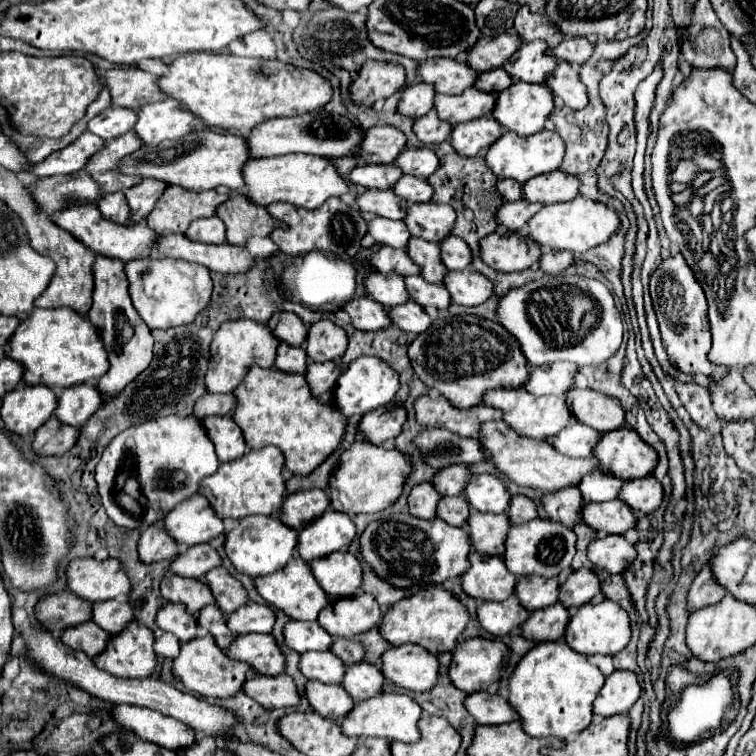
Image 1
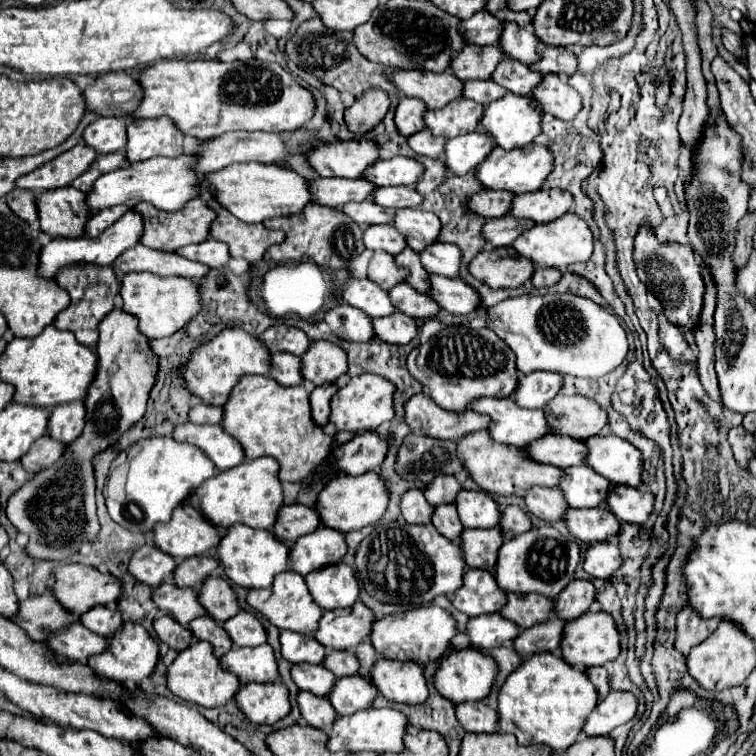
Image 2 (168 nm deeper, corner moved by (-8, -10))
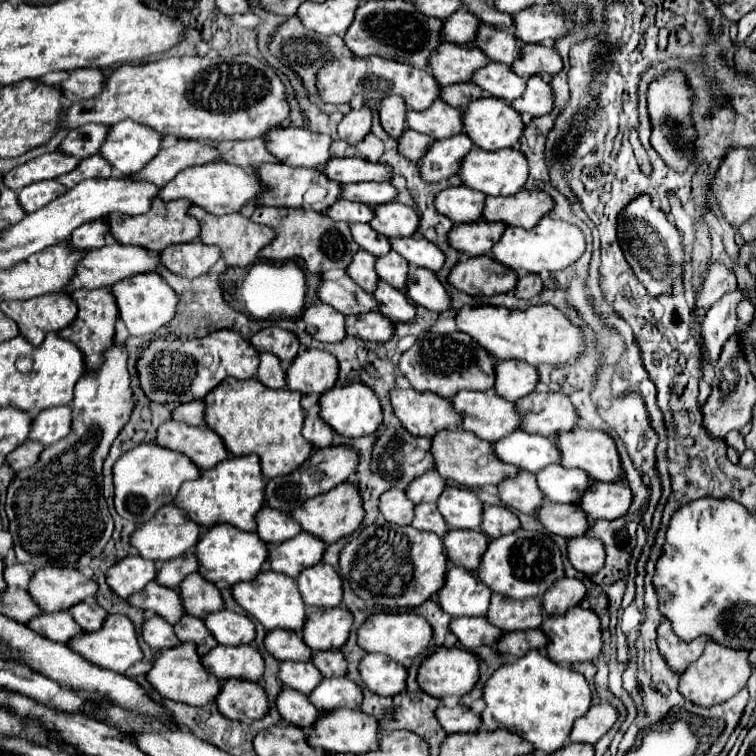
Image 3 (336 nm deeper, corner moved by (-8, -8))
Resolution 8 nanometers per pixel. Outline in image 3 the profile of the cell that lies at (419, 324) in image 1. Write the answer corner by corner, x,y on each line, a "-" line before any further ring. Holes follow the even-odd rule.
372,311
360,317
346,317
346,325
348,325
348,335
376,343
390,341
396,331
396,325
380,311

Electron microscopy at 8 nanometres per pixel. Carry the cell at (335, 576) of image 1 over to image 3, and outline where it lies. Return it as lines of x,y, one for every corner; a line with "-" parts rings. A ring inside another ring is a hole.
328,563
304,569
298,577
300,595
310,607
336,607
342,603
342,579

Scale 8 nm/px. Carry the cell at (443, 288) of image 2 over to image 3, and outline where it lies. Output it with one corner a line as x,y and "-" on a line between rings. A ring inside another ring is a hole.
420,267
410,269
406,295
412,303
422,305
436,313
450,309
450,297
440,279
436,277
436,273
430,269
420,269

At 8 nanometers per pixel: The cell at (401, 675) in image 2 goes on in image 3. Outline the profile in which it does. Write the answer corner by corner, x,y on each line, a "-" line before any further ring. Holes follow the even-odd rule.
366,655
358,669
366,687
378,695
394,697
406,689
408,669
384,655

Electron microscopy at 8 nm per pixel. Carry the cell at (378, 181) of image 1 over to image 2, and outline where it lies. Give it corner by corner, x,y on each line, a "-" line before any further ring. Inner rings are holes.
316,177
308,183
312,191
312,203
342,209
350,201
372,199
372,183
366,179
344,179
344,177

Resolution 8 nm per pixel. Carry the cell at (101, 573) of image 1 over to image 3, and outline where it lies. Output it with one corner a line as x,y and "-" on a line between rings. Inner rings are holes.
42,567
34,573
28,591
44,613
56,613
96,595
96,581
84,577
78,569

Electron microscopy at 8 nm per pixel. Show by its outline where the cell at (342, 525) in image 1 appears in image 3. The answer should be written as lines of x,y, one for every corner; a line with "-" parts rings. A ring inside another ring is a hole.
302,531
300,535
292,537
290,541
284,541
276,549
272,547
268,555
268,565
278,573
298,577
300,571
304,571
306,567
320,563
324,551
326,551
324,541
316,541
312,533

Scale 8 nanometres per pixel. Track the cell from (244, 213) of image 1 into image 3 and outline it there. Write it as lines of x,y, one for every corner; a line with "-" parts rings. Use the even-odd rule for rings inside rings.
192,205
190,207
190,215
196,217
202,225
202,233
200,233
200,239
204,243
210,243
210,245
218,245
222,249
222,259
230,265
230,267
248,267
256,261
260,249
264,249
268,243
274,241
276,233
270,229
270,227
264,227
264,225
258,225
254,221
250,221
248,217
244,217
242,213
232,213
232,215
222,215
222,217
216,217
212,213
204,213
204,209
200,209
198,205

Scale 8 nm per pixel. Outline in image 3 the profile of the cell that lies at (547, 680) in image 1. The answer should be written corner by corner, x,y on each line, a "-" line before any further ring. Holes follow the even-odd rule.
528,651
520,659
512,659
498,667
484,685
486,709
482,721
490,731
508,729
530,741
544,753
554,753
570,739
576,719
586,715
592,691
586,677
568,667
560,667
540,651

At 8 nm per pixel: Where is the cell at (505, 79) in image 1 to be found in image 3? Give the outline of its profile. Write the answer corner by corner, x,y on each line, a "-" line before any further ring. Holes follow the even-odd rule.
472,81
468,83
456,83
456,85
448,85
442,87
442,101
448,101
452,107
464,107
468,105
468,101
476,101
484,95
484,91
478,85
472,85

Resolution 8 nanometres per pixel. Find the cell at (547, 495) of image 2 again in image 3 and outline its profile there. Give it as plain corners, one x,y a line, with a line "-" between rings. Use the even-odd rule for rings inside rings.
520,471
514,479
504,481
500,487
500,499
506,507
534,515
536,509
544,503
540,497
540,489
536,489
536,475
528,471

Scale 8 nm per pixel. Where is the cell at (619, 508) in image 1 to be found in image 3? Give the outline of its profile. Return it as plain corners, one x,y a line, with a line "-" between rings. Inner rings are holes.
546,501
536,517
542,521
544,529
554,535
562,537
582,537
582,533
588,533
590,521
588,515
582,509
576,509
576,505
552,505

